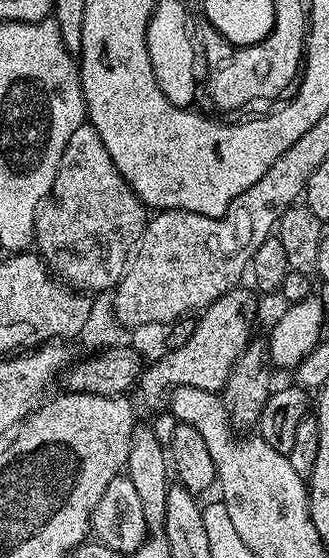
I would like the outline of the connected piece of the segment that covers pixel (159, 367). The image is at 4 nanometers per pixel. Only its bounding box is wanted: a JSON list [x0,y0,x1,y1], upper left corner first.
[137,287,256,404]

